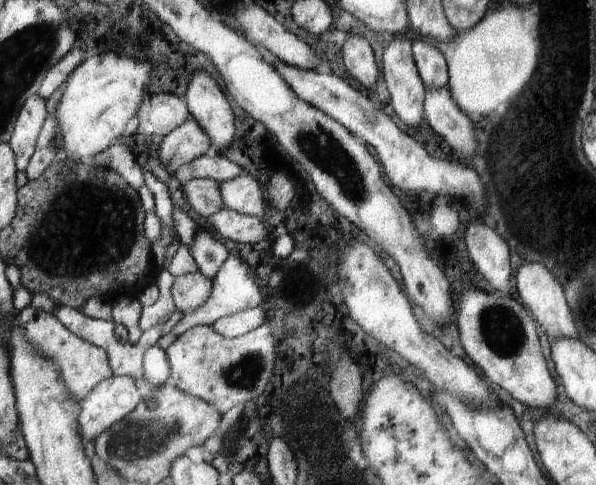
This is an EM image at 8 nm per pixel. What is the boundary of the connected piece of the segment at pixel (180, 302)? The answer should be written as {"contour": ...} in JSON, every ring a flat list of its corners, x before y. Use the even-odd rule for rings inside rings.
{"contour":[[198,270,183,276,176,276,171,287,174,310,185,316,199,309,209,298,213,288,213,280]]}

